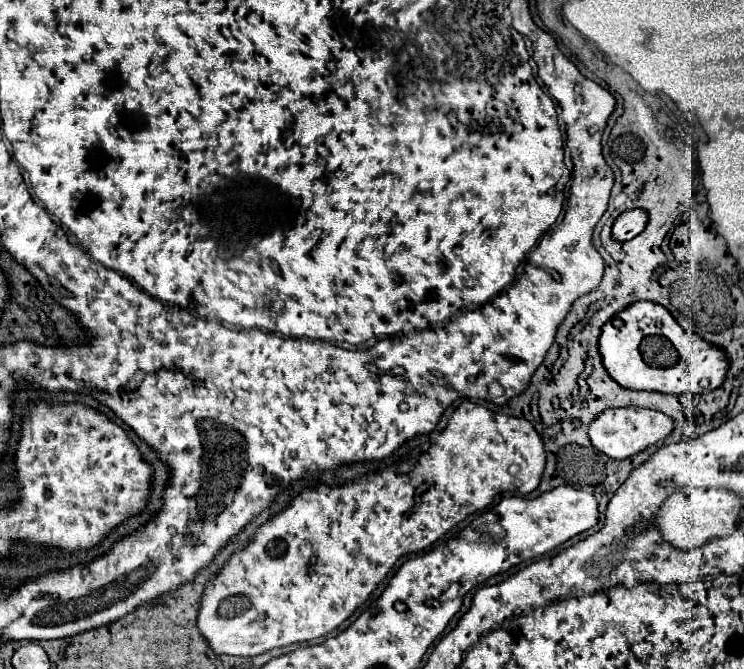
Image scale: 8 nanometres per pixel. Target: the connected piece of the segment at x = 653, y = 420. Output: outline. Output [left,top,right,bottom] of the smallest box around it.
[588,406,674,460]

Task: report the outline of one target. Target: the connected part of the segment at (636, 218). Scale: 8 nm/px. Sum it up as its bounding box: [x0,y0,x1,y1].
[612,210,648,242]

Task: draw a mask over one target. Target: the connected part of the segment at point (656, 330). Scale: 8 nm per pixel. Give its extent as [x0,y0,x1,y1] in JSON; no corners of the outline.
[598,300,728,394]

